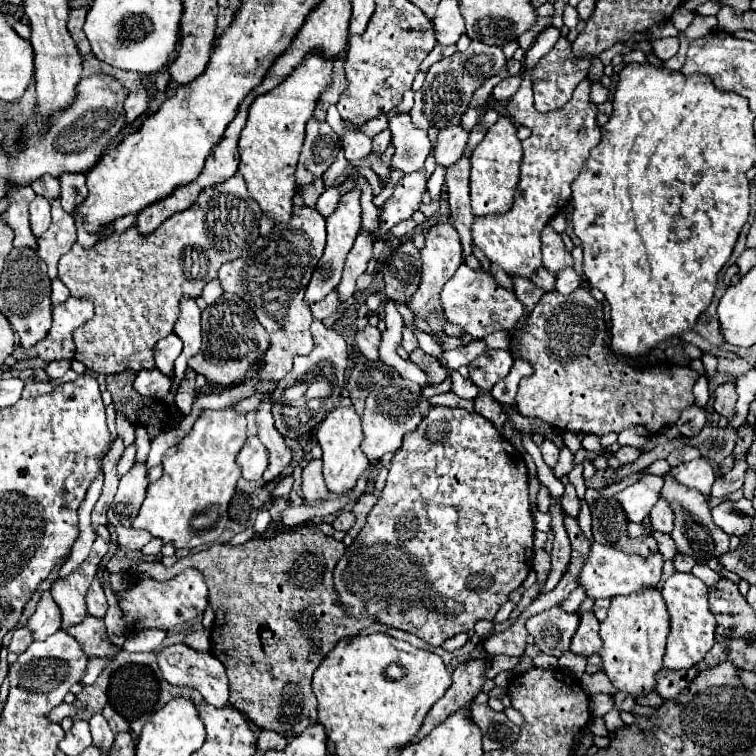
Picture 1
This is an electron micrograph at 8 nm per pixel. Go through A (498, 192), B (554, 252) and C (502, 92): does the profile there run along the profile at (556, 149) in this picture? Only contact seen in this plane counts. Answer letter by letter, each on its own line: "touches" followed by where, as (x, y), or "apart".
A: touches (514, 191)
B: touches (541, 244)
C: touches (518, 88)

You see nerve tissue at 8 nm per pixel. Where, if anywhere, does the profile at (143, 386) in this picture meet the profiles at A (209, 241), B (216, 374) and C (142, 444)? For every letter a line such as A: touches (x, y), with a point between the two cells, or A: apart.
A: touches (146, 369)
B: apart
C: apart

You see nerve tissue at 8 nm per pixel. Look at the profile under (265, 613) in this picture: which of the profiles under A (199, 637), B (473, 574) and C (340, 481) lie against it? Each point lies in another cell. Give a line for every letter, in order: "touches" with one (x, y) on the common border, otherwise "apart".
A: touches (210, 641)
B: touches (337, 594)
C: apart

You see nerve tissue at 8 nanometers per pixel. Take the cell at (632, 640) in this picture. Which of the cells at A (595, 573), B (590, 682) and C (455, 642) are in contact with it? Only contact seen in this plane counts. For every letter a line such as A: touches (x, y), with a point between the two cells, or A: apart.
A: touches (633, 593)
B: touches (609, 679)
C: apart

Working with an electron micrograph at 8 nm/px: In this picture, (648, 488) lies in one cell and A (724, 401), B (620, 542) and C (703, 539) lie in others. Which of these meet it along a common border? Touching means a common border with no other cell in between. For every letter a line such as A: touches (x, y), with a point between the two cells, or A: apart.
A: apart
B: touches (622, 508)
C: touches (662, 487)

